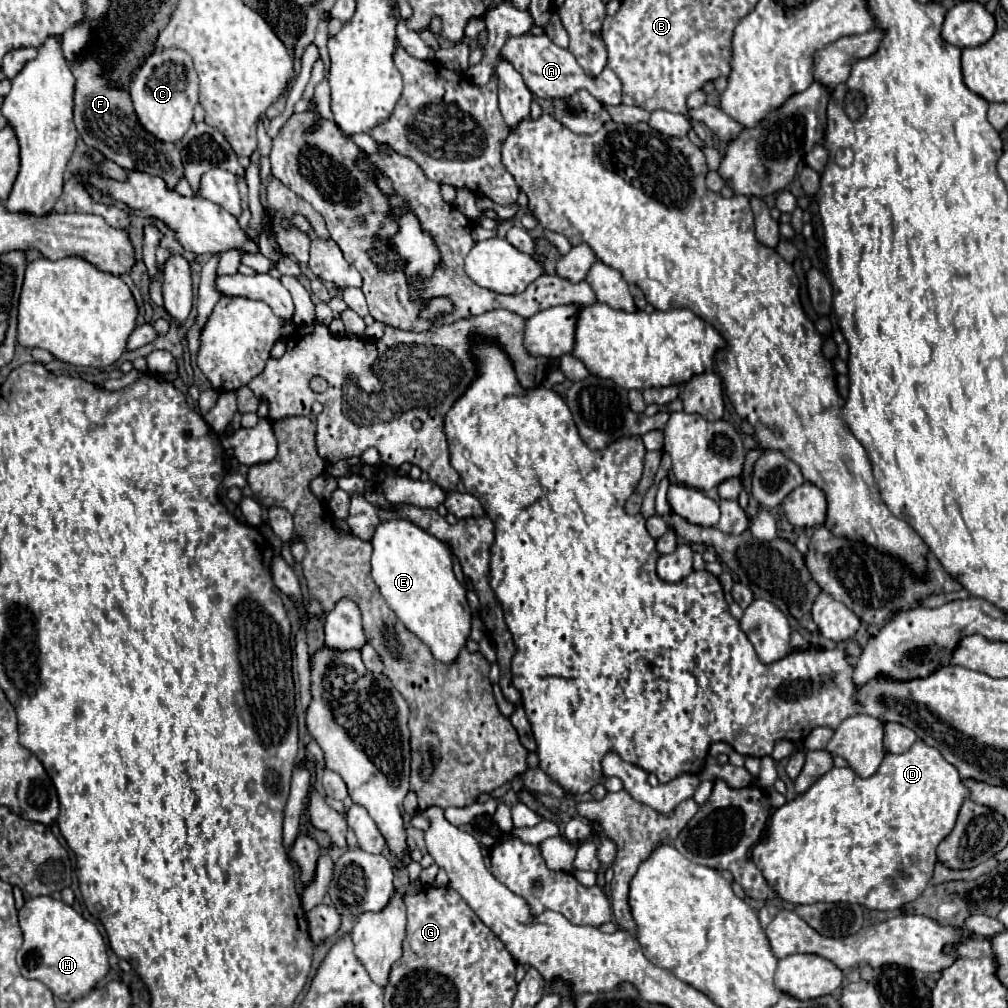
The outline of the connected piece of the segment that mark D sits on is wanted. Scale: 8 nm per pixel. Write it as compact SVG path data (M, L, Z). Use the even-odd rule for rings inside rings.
M917 740L913 744L913 748L909 748L903 754L885 754L879 770L869 778L859 778L851 768L831 768L805 794L801 794L799 798L787 802L785 806L781 806L779 810L773 812L763 838L753 848L753 862L763 872L763 876L767 878L769 886L787 902L793 902L793 904L855 902L855 904L861 904L861 906L873 908L873 910L897 910L903 904L915 900L925 890L925 886L929 884L929 880L933 876L933 868L937 864L937 852L935 850L937 850L939 842L951 834L951 830L955 826L955 820L957 820L957 814L959 814L959 808L967 798L969 798L969 790L963 786L957 768L953 764L949 764L941 756L939 750L927 746L923 740Z

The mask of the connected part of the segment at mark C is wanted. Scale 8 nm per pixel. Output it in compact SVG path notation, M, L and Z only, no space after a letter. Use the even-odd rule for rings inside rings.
M177 48L153 52L137 70L129 84L131 100L143 128L163 142L179 142L193 122L193 108L197 106L199 78L193 60L187 52Z

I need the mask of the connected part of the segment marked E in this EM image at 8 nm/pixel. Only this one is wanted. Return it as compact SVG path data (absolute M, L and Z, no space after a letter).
M407 520L381 522L371 544L373 580L381 596L407 626L407 630L429 646L431 654L439 662L451 664L469 638L471 608L467 604L465 588L453 574L453 558L449 548Z

